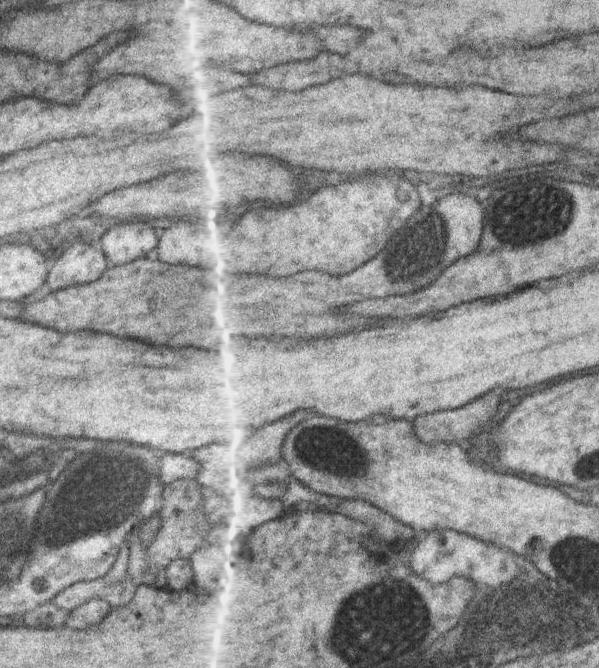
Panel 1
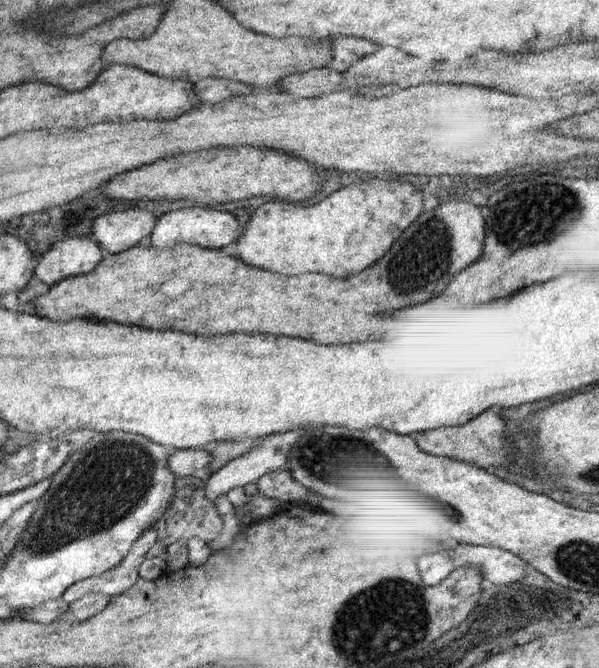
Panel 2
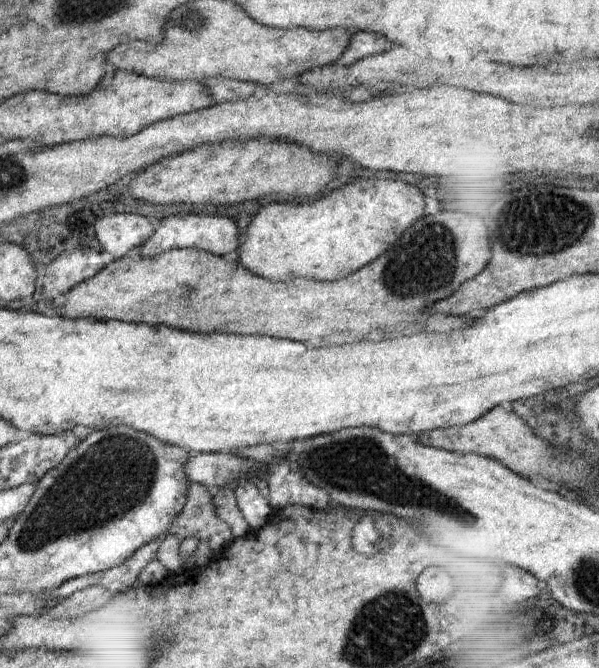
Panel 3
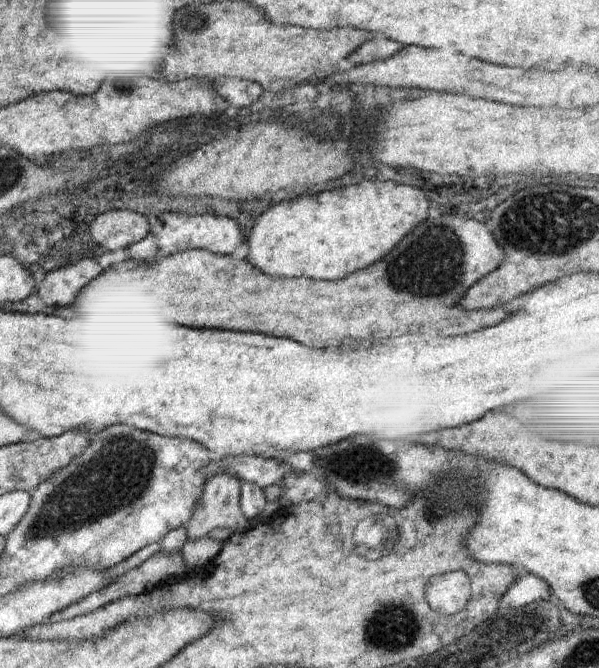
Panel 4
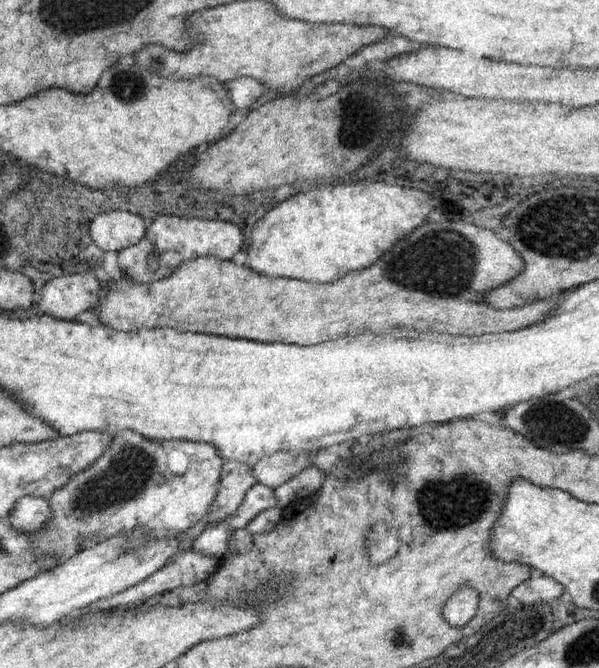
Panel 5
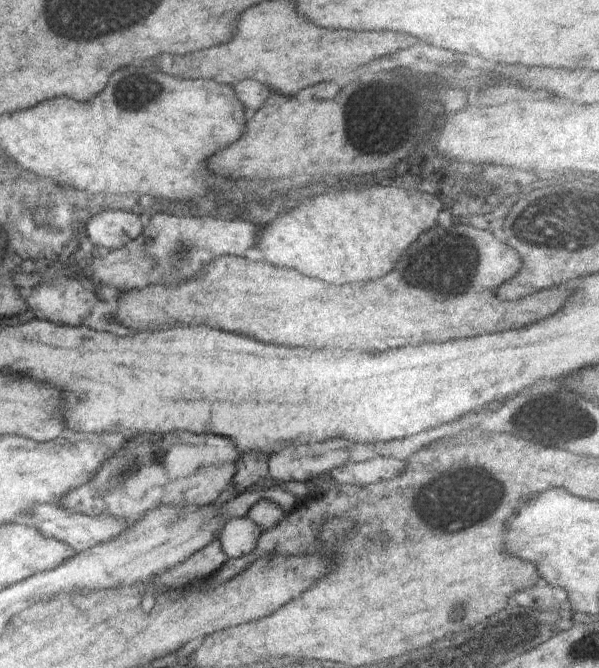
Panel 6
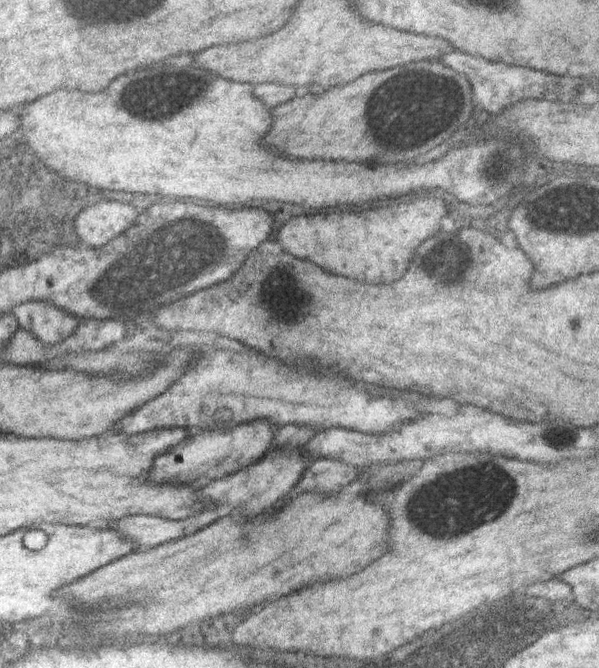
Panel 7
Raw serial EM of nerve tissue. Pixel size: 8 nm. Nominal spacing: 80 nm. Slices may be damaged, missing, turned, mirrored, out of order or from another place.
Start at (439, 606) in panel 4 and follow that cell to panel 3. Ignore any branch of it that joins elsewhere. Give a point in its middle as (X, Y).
(436, 586)

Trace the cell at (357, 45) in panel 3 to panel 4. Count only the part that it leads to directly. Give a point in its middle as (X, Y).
(379, 49)

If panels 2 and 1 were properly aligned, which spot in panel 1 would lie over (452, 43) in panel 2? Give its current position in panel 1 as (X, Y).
(453, 38)

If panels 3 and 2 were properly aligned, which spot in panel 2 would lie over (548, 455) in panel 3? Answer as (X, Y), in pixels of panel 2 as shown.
(538, 462)

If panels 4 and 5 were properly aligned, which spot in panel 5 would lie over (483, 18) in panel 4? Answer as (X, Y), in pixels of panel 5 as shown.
(480, 15)

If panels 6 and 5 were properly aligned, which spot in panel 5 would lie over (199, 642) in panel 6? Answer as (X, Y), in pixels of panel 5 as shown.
(203, 644)

